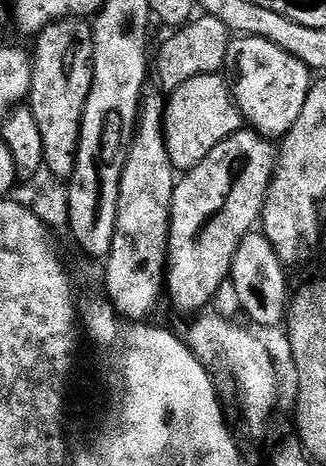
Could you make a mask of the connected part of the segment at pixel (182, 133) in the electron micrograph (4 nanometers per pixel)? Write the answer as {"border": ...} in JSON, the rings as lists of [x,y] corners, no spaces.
{"border":[[[221,74],[193,77],[187,82],[183,82],[173,91],[168,93],[165,101],[164,117],[164,136],[167,154],[170,156],[170,162],[178,173],[184,174],[198,166],[199,162],[210,154],[215,146],[218,146],[224,139],[228,138],[234,132],[240,132],[243,128],[241,112],[237,109],[237,103],[233,100],[233,93],[230,85],[225,84]]]}

